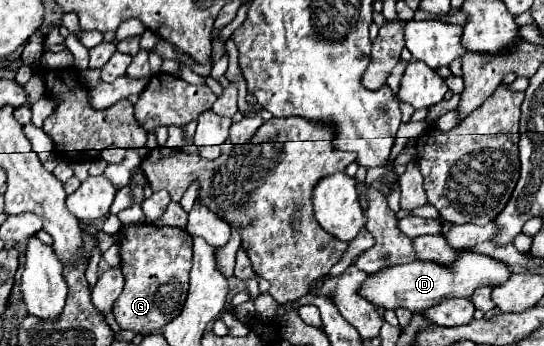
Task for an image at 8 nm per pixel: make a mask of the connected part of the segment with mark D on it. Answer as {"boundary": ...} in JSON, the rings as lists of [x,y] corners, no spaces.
{"boundary":[[[462,249],[458,251],[458,257],[448,265],[440,265],[434,261],[412,261],[406,265],[386,267],[374,275],[368,275],[368,279],[362,283],[360,295],[364,295],[370,303],[386,309],[396,309],[400,305],[410,311],[418,311],[434,307],[452,297],[470,297],[480,287],[496,287],[500,283],[506,283],[510,275],[512,271],[506,263],[484,253]]]}

